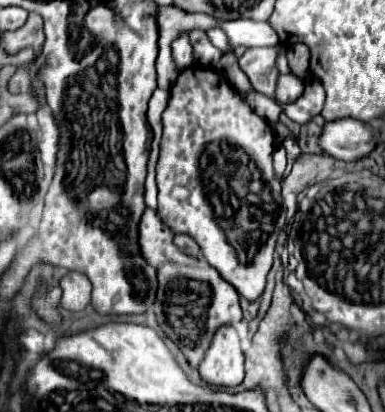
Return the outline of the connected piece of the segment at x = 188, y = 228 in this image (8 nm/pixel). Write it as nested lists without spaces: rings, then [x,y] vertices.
[[[189,66],[185,70],[179,72],[177,80],[175,80],[175,88],[171,88],[171,100],[163,112],[163,138],[161,138],[161,156],[159,156],[159,164],[157,164],[157,186],[159,186],[159,216],[163,218],[163,222],[177,234],[189,234],[195,238],[195,242],[201,246],[201,252],[205,256],[205,260],[239,292],[239,296],[243,296],[249,302],[255,302],[261,298],[263,290],[265,290],[265,278],[267,272],[273,266],[273,252],[275,252],[275,240],[281,232],[281,228],[285,226],[285,214],[287,208],[283,204],[281,198],[281,182],[275,176],[273,170],[273,128],[269,126],[267,120],[263,120],[261,116],[257,116],[251,106],[247,104],[247,100],[243,98],[243,94],[219,72],[219,70],[211,70],[211,68],[199,68],[199,66]]]

